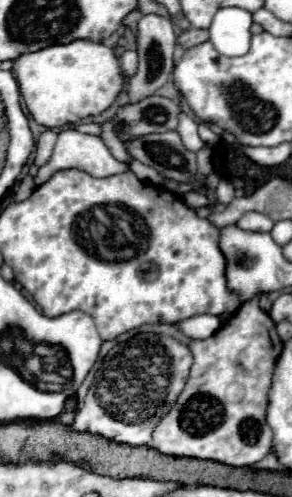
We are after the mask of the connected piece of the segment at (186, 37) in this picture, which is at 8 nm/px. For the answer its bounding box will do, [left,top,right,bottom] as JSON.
[178,30,208,48]

